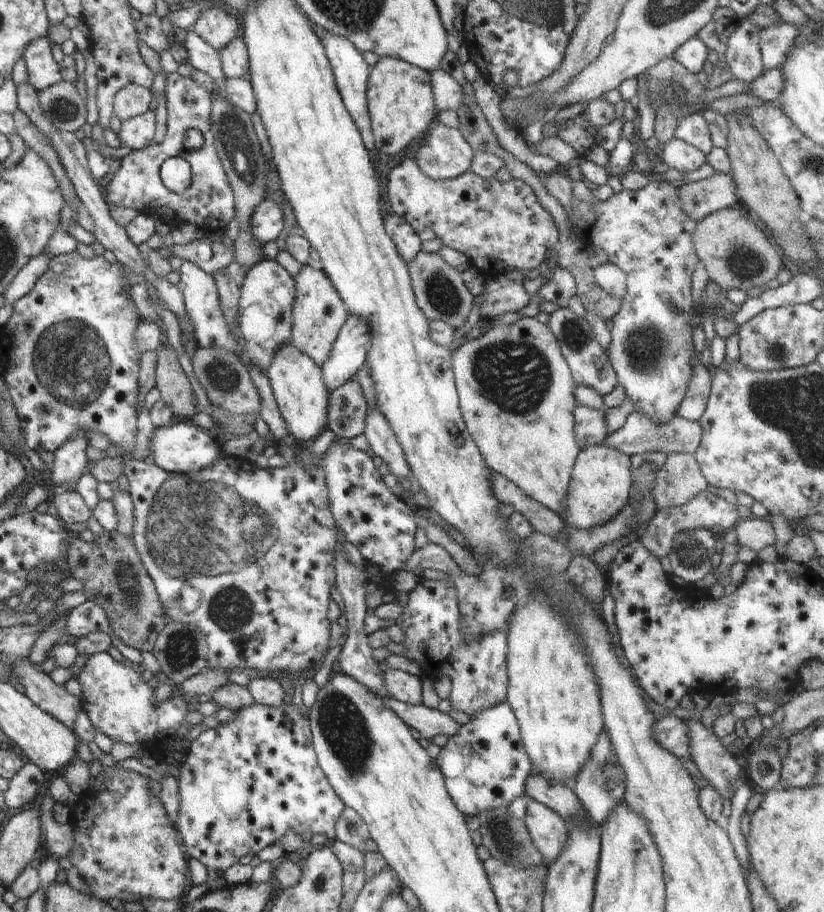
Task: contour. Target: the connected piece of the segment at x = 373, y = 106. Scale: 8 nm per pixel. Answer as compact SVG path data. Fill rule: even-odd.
M379 57L370 70L367 109L375 148L382 154L406 154L437 120L429 72L394 57Z

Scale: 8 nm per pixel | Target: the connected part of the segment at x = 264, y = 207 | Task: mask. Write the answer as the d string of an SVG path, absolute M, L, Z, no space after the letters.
M264 199L249 218L249 233L264 245L271 240L276 240L284 230L284 213L281 208Z

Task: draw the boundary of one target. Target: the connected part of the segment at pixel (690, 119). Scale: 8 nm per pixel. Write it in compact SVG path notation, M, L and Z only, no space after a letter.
M700 112L681 117L675 128L675 137L698 148L706 156L715 147L709 133L708 123Z

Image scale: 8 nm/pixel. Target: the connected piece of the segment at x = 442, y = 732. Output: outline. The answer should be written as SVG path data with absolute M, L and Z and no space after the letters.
M378 697L379 701L385 704L385 707L392 709L394 714L398 718L401 718L410 728L416 728L423 738L427 738L432 741L434 738L438 737L453 737L462 726L457 723L448 715L448 713L442 713L439 709L431 709L422 705L411 705L408 703L403 703L402 701L397 701L396 699L382 699Z

